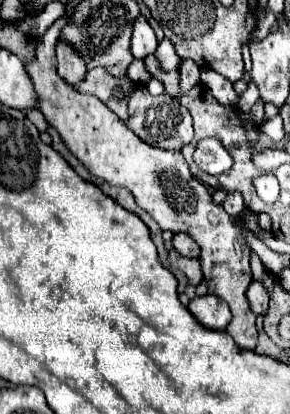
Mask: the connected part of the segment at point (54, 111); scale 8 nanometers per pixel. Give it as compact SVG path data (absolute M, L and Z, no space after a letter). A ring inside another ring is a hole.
M58 19L42 37L36 39L34 59L26 63L26 71L34 83L38 95L38 109L46 121L60 133L68 151L96 177L108 181L110 185L124 187L134 193L136 203L152 215L152 219L166 231L188 233L200 245L200 263L204 281L208 283L208 293L224 299L232 311L232 321L226 331L234 337L236 345L242 349L254 349L258 341L258 329L254 325L256 315L250 311L246 289L252 283L250 273L250 247L234 225L236 217L230 217L222 205L214 205L210 191L202 181L198 181L184 161L180 151L156 149L138 139L114 111L110 111L94 95L78 93L68 85L56 71L54 47L60 37L66 19Z

